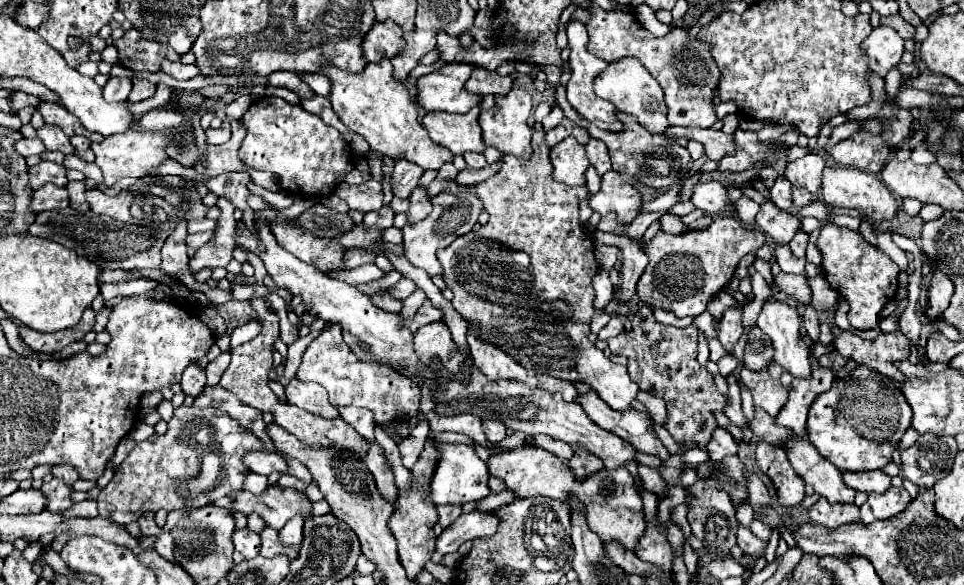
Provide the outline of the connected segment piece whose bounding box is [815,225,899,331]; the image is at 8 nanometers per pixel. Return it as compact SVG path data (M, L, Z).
M825 225L819 231L819 239L815 241L817 249L823 255L823 271L825 279L831 283L831 287L847 299L849 303L849 323L855 329L867 331L877 327L879 311L887 301L891 301L899 289L897 285L897 275L899 267L877 247L871 247L859 233L847 229L847 227L837 227L837 225Z

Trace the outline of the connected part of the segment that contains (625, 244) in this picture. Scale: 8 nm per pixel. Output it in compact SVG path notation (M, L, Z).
M604 232L601 239L603 244L617 245L623 251L623 267L621 267L623 283L617 289L619 291L617 301L627 305L633 299L637 281L647 265L647 255L641 247L641 239L631 239L627 235L616 235L611 232Z

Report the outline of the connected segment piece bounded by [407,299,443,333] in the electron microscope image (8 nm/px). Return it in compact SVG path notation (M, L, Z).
M427 299L427 301L419 307L419 311L415 313L415 317L407 321L407 325L409 325L409 329L415 333L421 325L427 325L427 323L433 323L433 321L441 321L441 317L443 317L441 311L435 309L435 307L431 305L431 301Z

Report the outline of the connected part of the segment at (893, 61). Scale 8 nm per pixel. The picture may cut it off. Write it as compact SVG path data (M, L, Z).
M877 27L871 31L871 35L865 39L863 47L867 51L869 69L881 77L887 75L889 69L893 69L903 55L903 39L899 33L891 27Z

